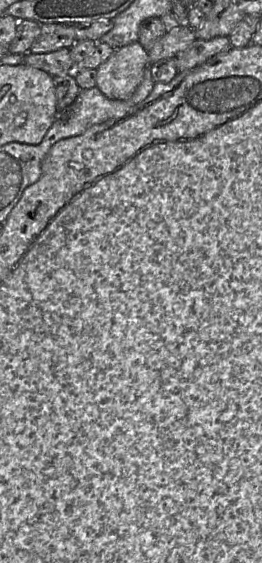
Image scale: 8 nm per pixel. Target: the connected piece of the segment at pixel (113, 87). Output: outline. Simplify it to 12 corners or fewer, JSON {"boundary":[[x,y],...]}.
{"boundary":[[123,46],[97,68],[96,87],[126,100],[141,84],[148,51]]}

